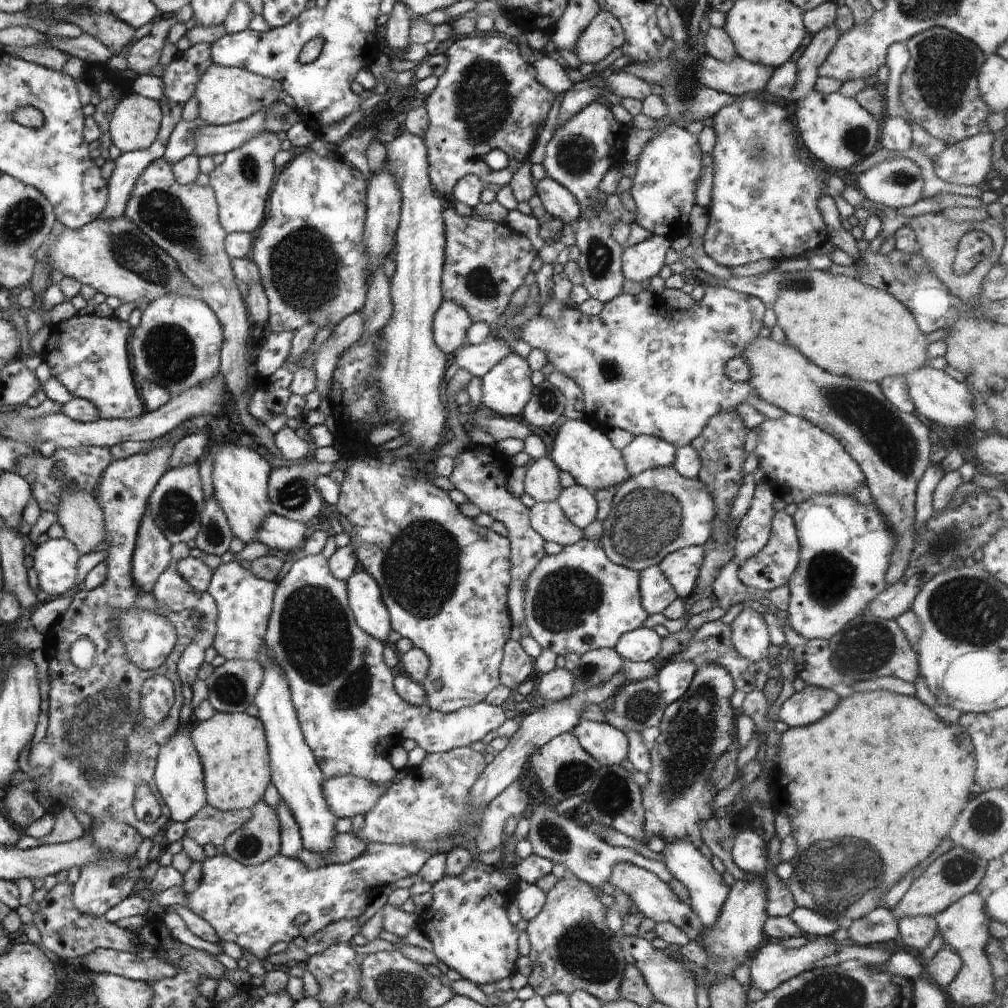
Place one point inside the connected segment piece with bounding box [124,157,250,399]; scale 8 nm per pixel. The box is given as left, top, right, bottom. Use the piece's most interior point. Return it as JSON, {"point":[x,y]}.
{"point":[183,220]}

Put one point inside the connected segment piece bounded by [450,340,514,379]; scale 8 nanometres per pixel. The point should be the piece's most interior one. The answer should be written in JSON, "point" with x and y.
{"point":[479,359]}

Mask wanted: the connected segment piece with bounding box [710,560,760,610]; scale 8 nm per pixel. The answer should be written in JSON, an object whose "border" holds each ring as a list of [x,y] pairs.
{"border":[[[734,560],[724,564],[724,568],[710,587],[717,599],[718,607],[724,610],[741,605],[744,600],[760,600],[760,597],[752,596],[753,594],[750,594],[748,588],[738,579],[738,568],[739,564]]]}

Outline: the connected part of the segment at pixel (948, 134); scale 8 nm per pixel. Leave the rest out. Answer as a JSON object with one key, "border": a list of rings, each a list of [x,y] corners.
{"border":[[[944,27],[916,33],[906,44],[911,57],[901,76],[899,95],[912,120],[948,147],[979,132],[990,131],[987,118],[991,108],[981,99],[977,87],[977,76],[986,60],[978,46]]]}

